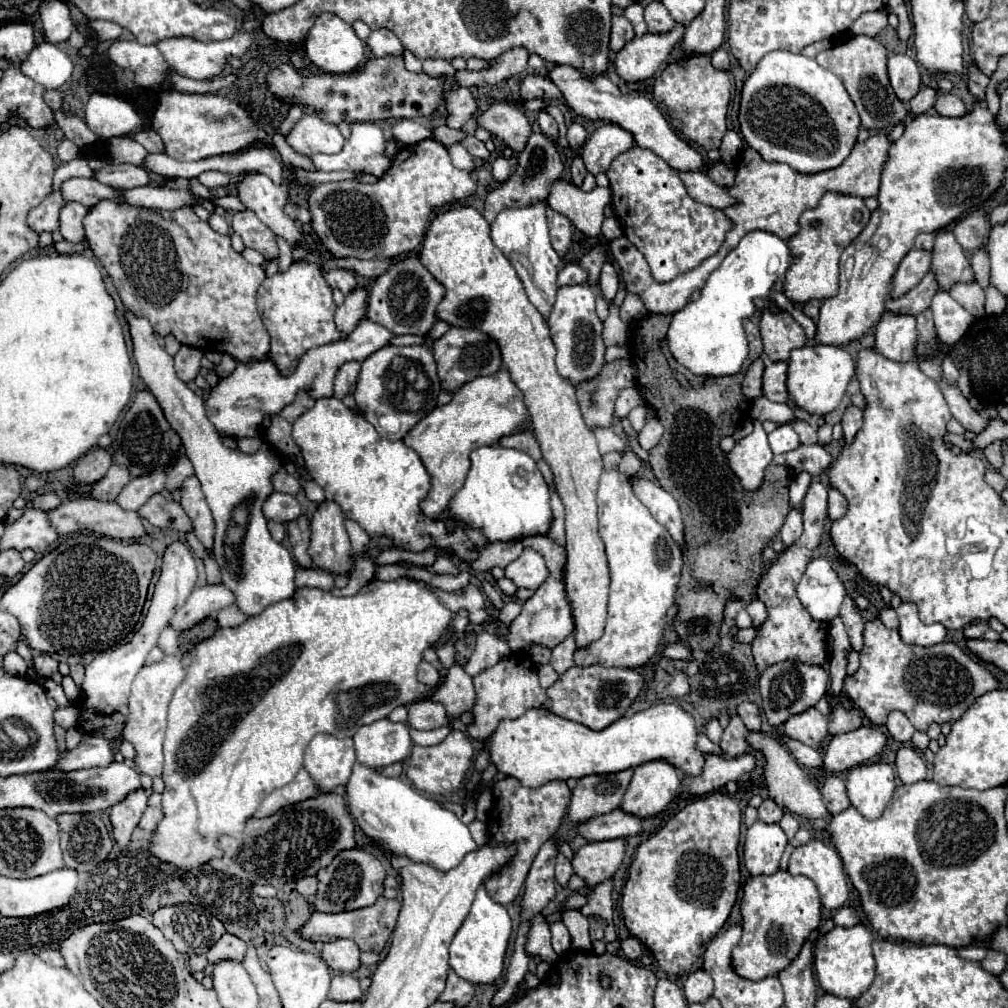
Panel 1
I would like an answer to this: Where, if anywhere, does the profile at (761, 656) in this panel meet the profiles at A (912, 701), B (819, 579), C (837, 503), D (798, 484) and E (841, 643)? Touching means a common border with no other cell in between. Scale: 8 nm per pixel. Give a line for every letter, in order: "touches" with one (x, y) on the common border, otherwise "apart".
A: apart
B: touches (801, 601)
C: touches (826, 503)
D: touches (806, 492)
E: touches (828, 644)

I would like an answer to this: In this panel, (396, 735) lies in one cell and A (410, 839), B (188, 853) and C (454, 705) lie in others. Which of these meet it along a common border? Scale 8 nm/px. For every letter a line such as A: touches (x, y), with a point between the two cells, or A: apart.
A: touches (368, 765)
B: touches (368, 724)
C: apart

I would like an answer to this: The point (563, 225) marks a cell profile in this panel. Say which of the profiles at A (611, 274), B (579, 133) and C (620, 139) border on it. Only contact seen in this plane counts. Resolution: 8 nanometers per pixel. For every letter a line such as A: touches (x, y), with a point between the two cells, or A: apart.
A: apart
B: apart
C: apart

